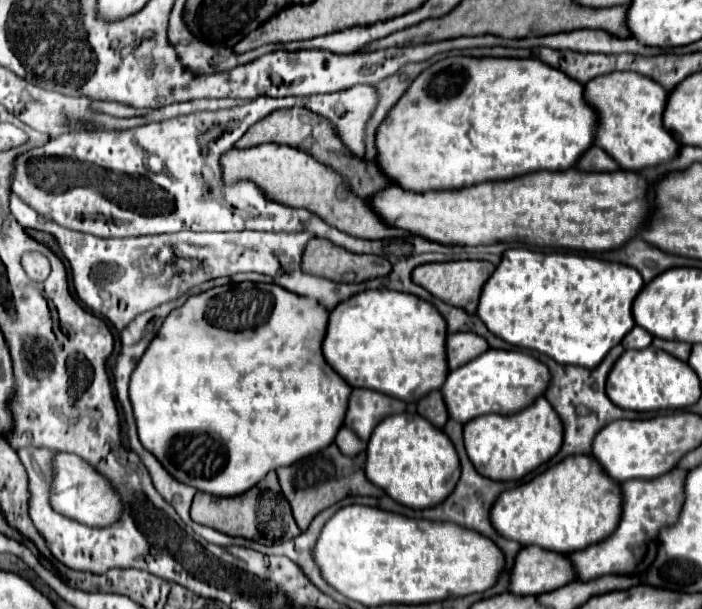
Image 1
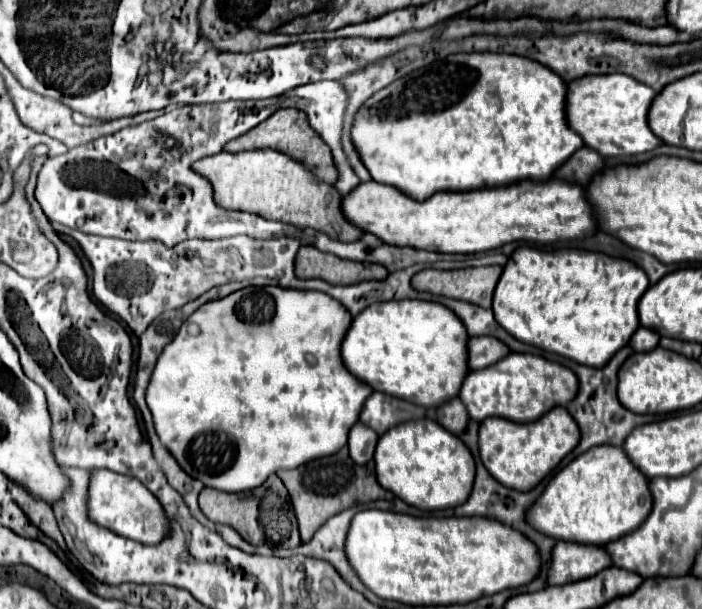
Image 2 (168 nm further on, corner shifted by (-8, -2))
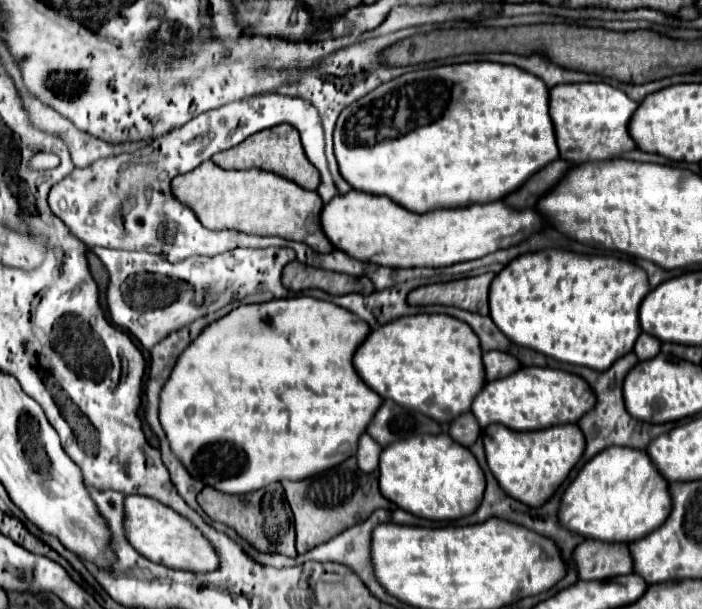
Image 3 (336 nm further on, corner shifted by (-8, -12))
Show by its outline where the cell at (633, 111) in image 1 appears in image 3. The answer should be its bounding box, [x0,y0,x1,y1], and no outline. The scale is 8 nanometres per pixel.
[548,82,638,164]

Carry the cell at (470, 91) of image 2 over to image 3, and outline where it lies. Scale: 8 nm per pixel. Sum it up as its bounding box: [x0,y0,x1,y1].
[334,62,558,212]

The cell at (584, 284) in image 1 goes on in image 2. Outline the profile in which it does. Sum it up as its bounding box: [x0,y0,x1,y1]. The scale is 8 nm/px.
[494,246,648,368]

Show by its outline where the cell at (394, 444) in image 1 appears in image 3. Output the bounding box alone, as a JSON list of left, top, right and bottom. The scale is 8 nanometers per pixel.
[380,434,486,520]

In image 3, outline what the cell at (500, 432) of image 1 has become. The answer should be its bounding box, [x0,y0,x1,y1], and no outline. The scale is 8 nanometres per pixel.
[482,424,584,508]

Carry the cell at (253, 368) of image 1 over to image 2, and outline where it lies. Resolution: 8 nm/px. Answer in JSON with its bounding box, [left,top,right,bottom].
[146,286,372,492]

